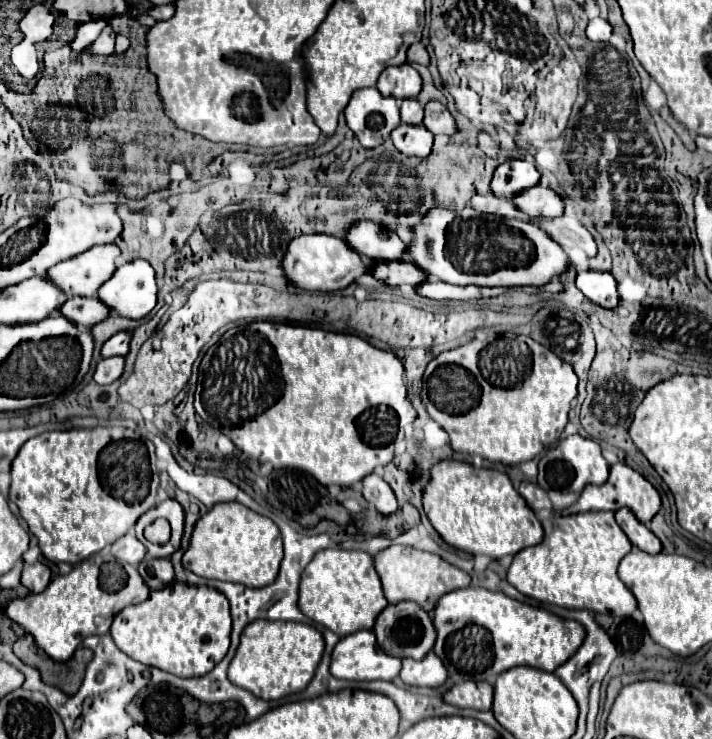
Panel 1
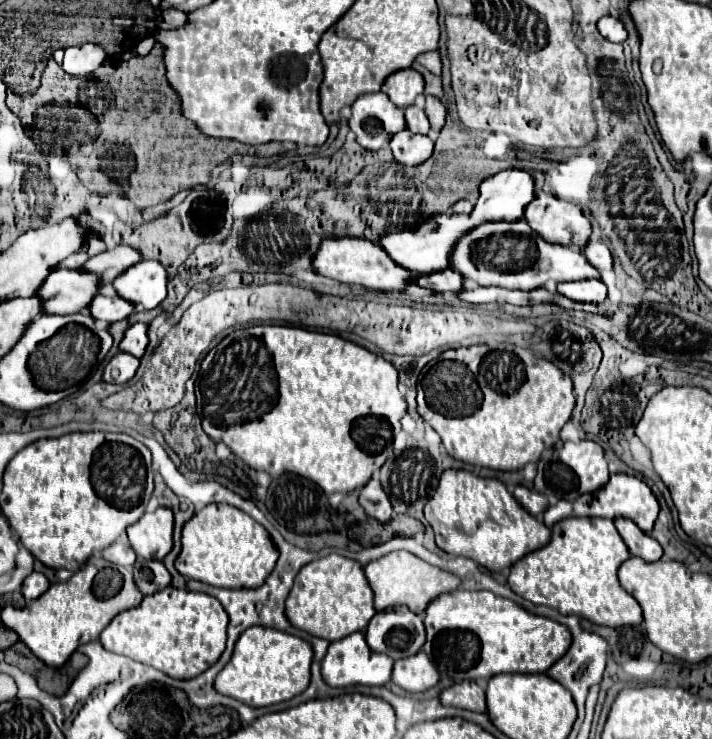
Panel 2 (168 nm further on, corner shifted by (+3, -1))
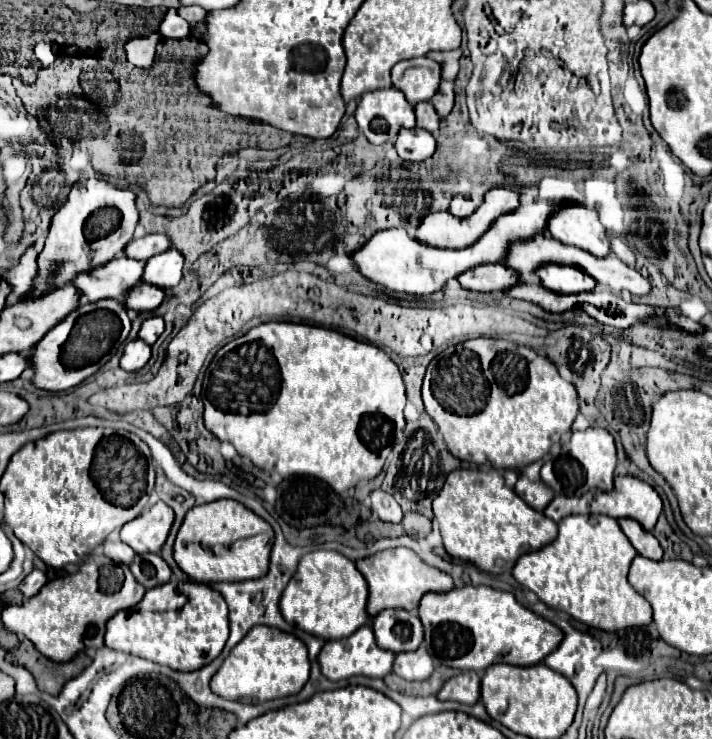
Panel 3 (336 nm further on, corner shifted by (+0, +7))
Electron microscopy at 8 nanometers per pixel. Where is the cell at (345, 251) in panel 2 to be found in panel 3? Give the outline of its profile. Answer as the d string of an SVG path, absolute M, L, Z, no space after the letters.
M537 200L529 206L519 206L515 212L499 216L475 244L461 248L461 250L431 248L431 246L415 242L415 238L409 236L403 228L391 228L391 230L377 232L359 250L351 252L351 258L357 270L375 284L381 284L395 292L431 294L439 290L447 278L455 278L461 272L473 266L479 266L479 264L499 262L503 258L503 252L507 252L507 240L513 240L513 236L519 236L519 240L523 240L523 236L545 232L547 216L551 214L551 208L559 208L559 204L563 204L563 200L549 200L549 202Z

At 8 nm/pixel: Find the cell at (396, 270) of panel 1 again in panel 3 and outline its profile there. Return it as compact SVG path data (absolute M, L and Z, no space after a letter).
M483 264L469 268L469 272L463 272L457 276L459 284L467 290L475 292L493 292L493 290L505 290L515 286L521 278L517 272L511 272L509 268L503 268L503 264Z

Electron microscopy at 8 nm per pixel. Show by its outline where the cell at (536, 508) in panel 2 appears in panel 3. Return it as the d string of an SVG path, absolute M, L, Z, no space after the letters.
M519 476L517 484L515 484L515 492L527 502L531 504L531 508L535 510L543 510L551 500L553 500L553 492L551 488L547 488L541 480L539 482L529 482L527 476Z

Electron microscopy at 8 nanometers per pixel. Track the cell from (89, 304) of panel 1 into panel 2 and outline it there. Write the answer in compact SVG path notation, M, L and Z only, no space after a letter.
M98 294L90 304L90 314L96 320L104 320L104 322L110 322L110 324L128 318L132 312L134 312L134 304L120 298L120 296Z

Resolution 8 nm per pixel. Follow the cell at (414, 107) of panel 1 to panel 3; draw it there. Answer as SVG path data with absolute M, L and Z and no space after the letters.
M419 102L415 106L415 116L417 116L417 126L419 128L425 128L431 134L437 134L439 116L437 116L437 112L435 112L435 108L433 108L431 102Z

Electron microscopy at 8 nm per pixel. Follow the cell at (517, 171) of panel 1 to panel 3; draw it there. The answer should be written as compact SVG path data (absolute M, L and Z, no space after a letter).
M491 188L485 194L483 204L467 218L457 218L457 216L453 216L449 212L433 212L433 214L429 214L421 222L421 226L417 228L415 240L421 242L421 244L427 244L427 246L433 246L433 248L451 248L451 250L467 248L469 244L475 244L475 240L479 240L479 236L483 232L487 232L487 228L499 216L503 216L507 212L513 212L515 208L519 208L519 194L517 192L511 192L511 190L505 190L505 188Z

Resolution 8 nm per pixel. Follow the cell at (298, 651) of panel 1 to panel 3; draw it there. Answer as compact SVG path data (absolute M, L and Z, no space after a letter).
M255 626L223 660L217 674L211 678L211 690L223 698L259 704L273 698L297 694L309 678L307 646L289 632L271 626Z

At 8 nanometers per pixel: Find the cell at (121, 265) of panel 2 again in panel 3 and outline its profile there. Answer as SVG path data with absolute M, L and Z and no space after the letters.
M147 234L147 236L143 236L143 238L131 240L131 242L125 246L123 254L125 254L125 256L131 256L133 260L147 260L147 258L151 258L151 256L155 256L155 254L161 254L161 252L167 250L169 246L171 246L171 244L169 244L169 240L167 240L165 234Z

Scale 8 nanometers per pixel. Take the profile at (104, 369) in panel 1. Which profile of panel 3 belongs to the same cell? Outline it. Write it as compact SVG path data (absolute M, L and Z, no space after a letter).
M137 338L137 340L125 344L125 350L123 350L119 364L127 372L137 372L149 362L149 358L151 358L151 346Z

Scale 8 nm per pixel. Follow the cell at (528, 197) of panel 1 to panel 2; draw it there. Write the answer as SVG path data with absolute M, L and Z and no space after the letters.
M536 192L524 218L532 230L554 244L584 248L592 234L590 220L578 206L546 192Z

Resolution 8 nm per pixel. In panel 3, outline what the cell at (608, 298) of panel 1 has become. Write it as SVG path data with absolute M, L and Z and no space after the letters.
M547 264L537 270L537 276L541 278L541 284L545 288L559 292L559 294L591 292L597 286L595 278L591 278L585 272L579 272L577 268L571 268L571 266Z

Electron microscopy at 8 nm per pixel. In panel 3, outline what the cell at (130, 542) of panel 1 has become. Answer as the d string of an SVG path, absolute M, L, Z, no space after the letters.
M109 536L105 542L103 542L103 554L109 556L111 560L115 562L121 562L121 564L131 564L133 556L135 556L135 550L131 546L127 546L125 542L121 542L117 536Z

